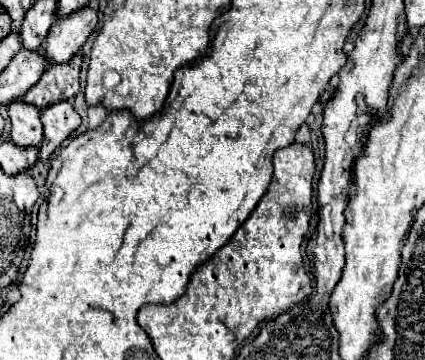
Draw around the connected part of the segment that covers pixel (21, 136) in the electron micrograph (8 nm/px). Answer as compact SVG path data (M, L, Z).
M14 102L8 108L8 116L12 120L12 144L18 144L22 148L36 148L42 144L40 108L26 102Z

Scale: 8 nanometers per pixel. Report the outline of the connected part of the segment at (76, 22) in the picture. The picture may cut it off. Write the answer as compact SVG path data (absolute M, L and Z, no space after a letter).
M82 8L64 20L56 20L50 26L44 44L44 58L50 64L66 64L82 48L86 38L98 24L98 12L94 8Z

